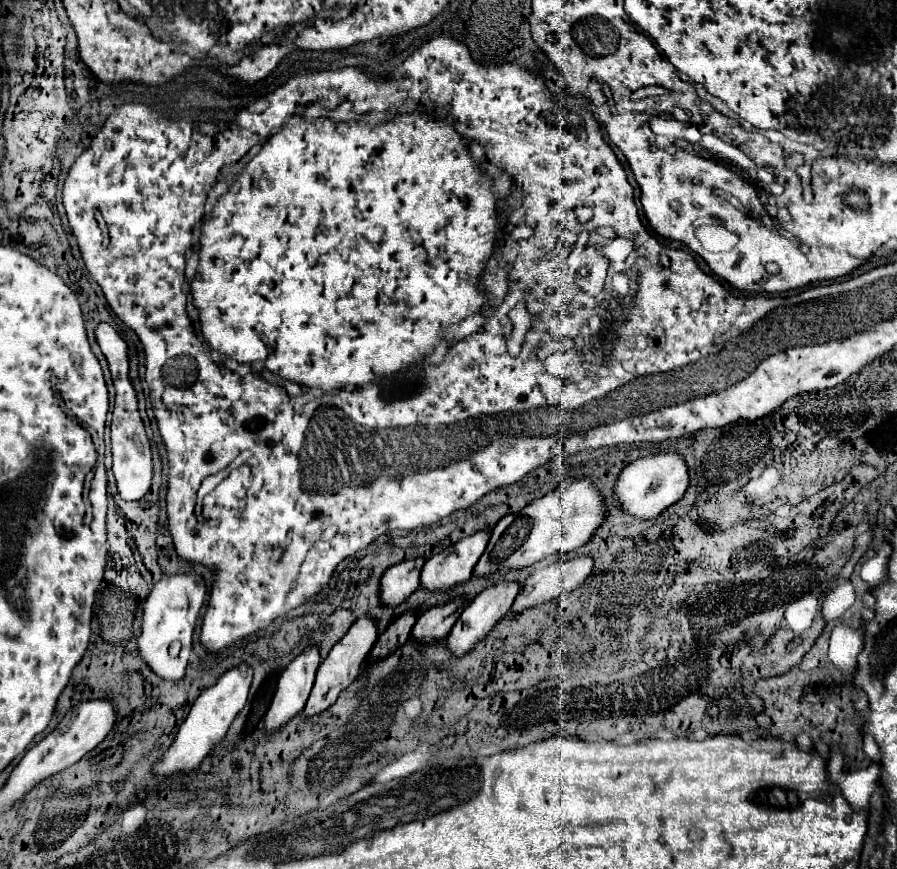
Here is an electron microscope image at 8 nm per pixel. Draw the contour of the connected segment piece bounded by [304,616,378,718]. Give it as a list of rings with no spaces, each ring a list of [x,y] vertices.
[[[360,618],[352,624],[352,628],[344,634],[344,638],[330,650],[328,658],[320,664],[318,672],[316,672],[316,682],[314,682],[314,688],[312,688],[312,694],[308,698],[308,704],[304,708],[304,716],[306,718],[312,718],[316,714],[322,714],[326,712],[340,696],[342,690],[346,690],[358,676],[360,672],[360,664],[364,662],[364,658],[368,656],[368,652],[372,650],[374,642],[378,638],[378,632],[376,632],[376,622],[372,618]]]

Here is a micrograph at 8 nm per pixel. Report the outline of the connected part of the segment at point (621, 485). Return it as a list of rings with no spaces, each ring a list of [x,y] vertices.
[[[656,454],[638,458],[632,464],[628,464],[614,484],[614,496],[618,498],[618,508],[634,518],[640,520],[652,520],[662,510],[678,502],[686,488],[688,488],[688,468],[686,462],[680,458],[680,454]]]

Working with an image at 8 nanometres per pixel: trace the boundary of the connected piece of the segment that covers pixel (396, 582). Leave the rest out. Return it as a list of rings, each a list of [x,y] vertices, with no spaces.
[[[424,558],[416,560],[404,560],[396,566],[390,566],[380,582],[380,604],[386,608],[396,608],[398,604],[406,602],[406,598],[416,592],[420,570],[422,570]]]

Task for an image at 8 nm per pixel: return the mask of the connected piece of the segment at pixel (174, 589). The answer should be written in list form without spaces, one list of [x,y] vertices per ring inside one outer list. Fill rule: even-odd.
[[[176,574],[176,576],[166,576],[162,578],[158,584],[154,584],[154,588],[150,590],[150,594],[144,600],[144,616],[142,616],[142,628],[140,628],[140,636],[136,642],[136,650],[140,654],[140,658],[144,660],[144,664],[148,664],[148,668],[158,674],[164,680],[180,680],[184,676],[186,664],[188,664],[188,656],[192,652],[192,636],[194,636],[194,626],[196,626],[196,618],[198,612],[204,604],[204,596],[206,596],[206,586],[202,580],[194,580],[192,574]],[[180,640],[182,650],[176,658],[172,658],[168,654],[168,646]]]

